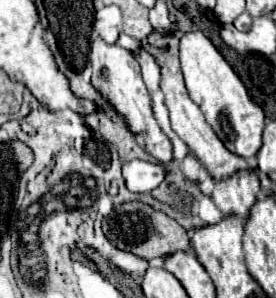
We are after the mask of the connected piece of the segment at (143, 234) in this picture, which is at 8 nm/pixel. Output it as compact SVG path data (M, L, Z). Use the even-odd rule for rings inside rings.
M138 200L124 202L118 208L114 208L114 212L102 220L102 230L116 248L132 252L146 260L152 260L156 256L164 256L176 250L190 250L190 236L176 220L168 218L164 212Z

